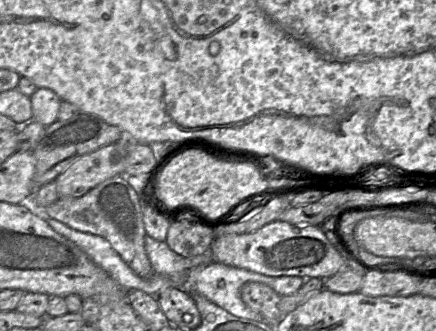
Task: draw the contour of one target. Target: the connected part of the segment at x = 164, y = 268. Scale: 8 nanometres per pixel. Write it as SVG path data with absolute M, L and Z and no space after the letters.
M146 234L145 249L153 272L168 278L173 287L178 288L184 284L186 258L172 251L165 241L157 241Z

